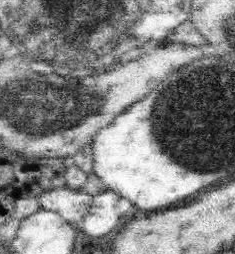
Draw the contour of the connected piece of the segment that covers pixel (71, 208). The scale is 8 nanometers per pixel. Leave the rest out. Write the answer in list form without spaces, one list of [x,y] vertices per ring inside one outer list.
[[[67,186],[48,190],[39,198],[41,208],[57,212],[66,221],[80,222],[92,206],[92,194],[83,189],[70,189]]]

